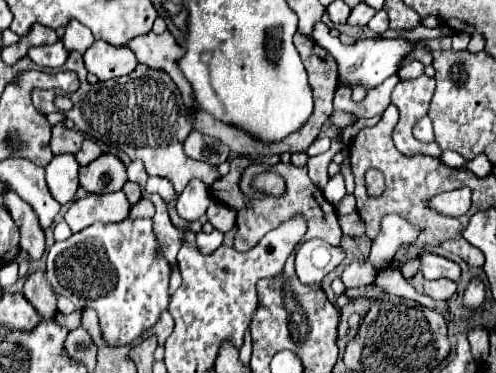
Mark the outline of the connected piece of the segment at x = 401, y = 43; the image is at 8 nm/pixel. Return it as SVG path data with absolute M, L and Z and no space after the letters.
M316 23L314 27L314 37L312 37L320 47L324 47L338 63L338 73L340 73L340 85L344 87L364 87L366 91L378 87L384 79L394 75L400 69L400 61L404 55L410 53L412 43L406 39L358 39L352 45L344 45L338 37L332 37L328 33L328 27L324 23Z

